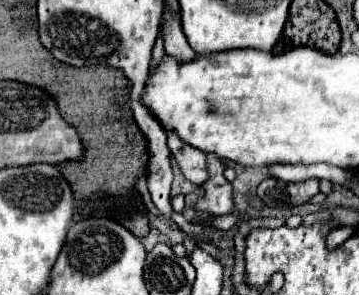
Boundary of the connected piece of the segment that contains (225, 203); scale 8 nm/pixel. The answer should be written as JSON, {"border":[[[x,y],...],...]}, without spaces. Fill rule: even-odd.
{"border":[[[207,153],[207,181],[201,185],[205,189],[203,199],[197,203],[199,211],[209,211],[211,215],[227,215],[233,211],[231,183],[223,177],[225,163]]]}

